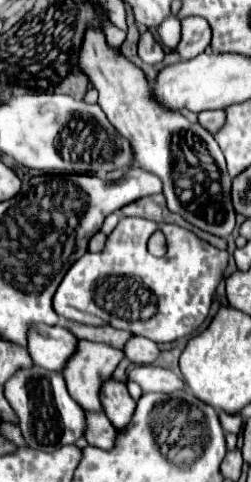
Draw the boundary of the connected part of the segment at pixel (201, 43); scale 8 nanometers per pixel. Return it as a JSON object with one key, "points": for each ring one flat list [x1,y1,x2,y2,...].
{"points":[[186,17,182,19,182,41,176,47,182,59,194,59,196,55,204,53,210,45,212,31,204,17]]}

